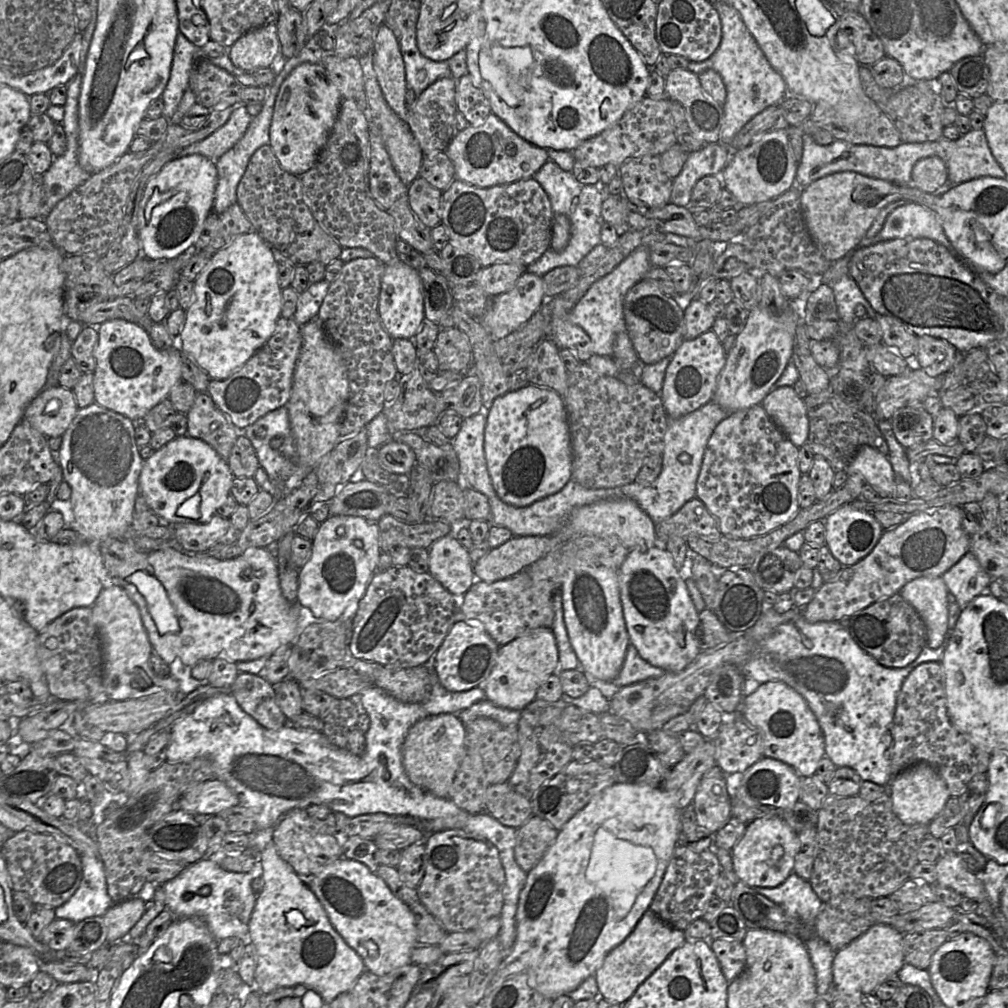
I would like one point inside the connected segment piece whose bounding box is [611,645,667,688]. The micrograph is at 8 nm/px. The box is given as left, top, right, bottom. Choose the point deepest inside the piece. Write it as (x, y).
(635, 669)

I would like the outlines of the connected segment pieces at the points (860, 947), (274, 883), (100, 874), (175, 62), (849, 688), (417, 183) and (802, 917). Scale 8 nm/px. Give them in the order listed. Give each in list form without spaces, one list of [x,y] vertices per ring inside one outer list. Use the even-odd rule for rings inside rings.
[[[874,924],[866,932],[836,951],[832,965],[833,989],[845,994],[871,994],[885,980],[897,975],[905,964],[904,934],[885,924]]]
[[[271,839],[264,847],[260,854],[260,863],[262,867],[262,875],[264,887],[257,895],[256,903],[249,920],[248,940],[253,944],[256,954],[256,969],[254,978],[254,987],[263,994],[268,994],[282,987],[300,988],[302,991],[298,993],[303,996],[309,996],[309,993],[316,993],[320,999],[315,1002],[324,1004],[333,1001],[339,994],[348,991],[356,982],[358,977],[366,970],[361,956],[350,946],[346,944],[340,934],[333,928],[323,906],[316,898],[315,894],[308,887],[308,876],[298,876],[293,868],[285,862],[278,854],[273,839]]]
[[[81,853],[80,856],[83,868],[82,881],[72,897],[55,908],[57,918],[68,919],[75,924],[89,917],[105,915],[107,910],[115,904],[107,892],[104,864],[99,853],[97,856]]]
[[[178,29],[169,79],[160,97],[164,104],[162,116],[169,121],[189,87],[189,77],[198,50]]]
[[[765,607],[764,611],[762,612],[760,618],[757,620],[757,622],[750,628],[750,636],[753,639],[754,642],[754,647],[751,653],[751,657],[748,659],[748,661],[742,666],[742,670],[743,670],[743,674],[745,675],[745,677],[747,678],[752,678],[755,681],[757,681],[760,684],[769,682],[769,681],[782,681],[784,683],[786,683],[787,685],[789,685],[791,688],[793,688],[795,691],[797,691],[807,702],[807,704],[809,705],[810,709],[813,711],[814,715],[816,716],[818,723],[821,727],[824,739],[825,739],[825,756],[828,757],[829,759],[831,759],[831,761],[837,766],[837,767],[850,767],[852,769],[854,769],[859,776],[862,778],[863,781],[871,781],[873,783],[876,783],[878,785],[881,786],[888,786],[889,783],[892,780],[892,772],[891,772],[891,764],[890,764],[890,746],[892,744],[892,735],[891,735],[891,725],[893,722],[893,718],[894,718],[894,714],[895,714],[895,708],[896,708],[896,701],[897,701],[897,697],[898,694],[900,692],[900,689],[902,687],[902,684],[904,682],[904,680],[906,679],[906,677],[909,675],[909,673],[916,668],[918,665],[920,665],[921,663],[924,662],[941,662],[942,660],[942,656],[943,653],[948,645],[948,642],[951,638],[952,632],[953,631],[948,631],[948,626],[947,626],[947,633],[945,635],[944,641],[943,643],[936,649],[932,649],[929,648],[928,646],[925,646],[920,654],[918,655],[918,657],[908,666],[904,667],[904,668],[888,668],[888,667],[884,667],[882,665],[880,665],[874,658],[872,658],[870,655],[868,655],[866,652],[864,652],[851,638],[848,630],[840,623],[840,622],[834,622],[834,621],[830,621],[830,622],[817,622],[817,623],[810,623],[808,621],[806,621],[803,616],[801,615],[800,609],[802,608],[793,608],[783,614],[777,613],[772,607]]]
[[[416,178],[408,188],[408,200],[413,213],[428,227],[441,223],[442,192],[424,178]]]
[[[792,872],[777,887],[752,887],[759,894],[780,905],[806,926],[814,926],[822,901],[809,881]]]

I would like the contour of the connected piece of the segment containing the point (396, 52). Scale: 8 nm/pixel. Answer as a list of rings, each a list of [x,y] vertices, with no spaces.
[[[386,23],[380,25],[372,54],[373,70],[391,109],[407,122],[405,65],[398,41]]]

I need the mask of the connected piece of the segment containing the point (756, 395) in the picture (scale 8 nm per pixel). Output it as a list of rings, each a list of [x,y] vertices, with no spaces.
[[[761,307],[749,311],[744,329],[736,336],[734,347],[718,379],[713,401],[729,414],[762,403],[792,362],[796,340],[797,315],[779,318]]]

